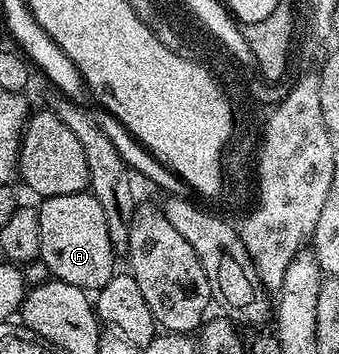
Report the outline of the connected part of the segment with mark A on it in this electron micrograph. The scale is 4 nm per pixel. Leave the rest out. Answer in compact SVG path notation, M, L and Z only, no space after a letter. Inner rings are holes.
M91 191L75 192L65 196L50 196L38 204L38 227L42 234L40 258L46 262L49 277L70 282L85 290L99 290L110 282L117 271L117 249L110 242L110 230L106 228L106 214Z

